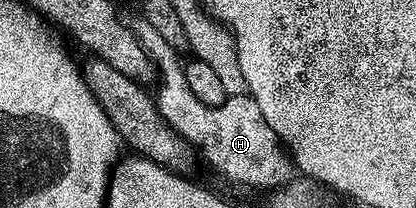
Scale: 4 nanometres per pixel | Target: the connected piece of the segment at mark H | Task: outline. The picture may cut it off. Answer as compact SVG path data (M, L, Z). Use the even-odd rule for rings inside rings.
M140 21L139 24L135 28L136 36L142 42L143 49L147 51L147 57L150 58L154 71L157 73L157 80L159 76L159 93L156 91L153 97L159 113L163 115L164 122L182 140L186 140L202 159L204 156L208 166L217 175L224 176L231 184L244 184L247 188L274 190L282 188L288 180L292 179L293 174L287 171L287 164L292 159L277 138L277 134L273 134L273 128L269 126L269 122L259 124L259 128L255 128L255 124L251 124L251 116L255 116L255 120L265 120L265 114L261 114L261 106L251 108L254 98L247 94L243 99L243 104L239 104L239 99L235 96L235 104L228 104L226 101L221 106L205 106L205 102L200 102L194 96L193 90L189 90L189 85L185 83L184 61L179 60L180 53L173 46L169 46L169 42L165 42L165 38L161 38L161 34L157 34L157 30L153 30L153 26L149 26L147 21Z

